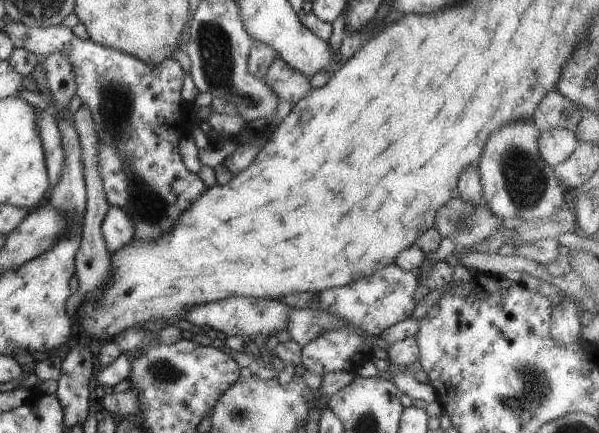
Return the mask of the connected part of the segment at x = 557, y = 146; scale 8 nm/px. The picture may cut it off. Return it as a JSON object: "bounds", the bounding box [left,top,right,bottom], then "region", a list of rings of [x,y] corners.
{"bounds":[537,127,578,168],"region":[[[554,127],[540,132],[537,147],[541,159],[554,168],[564,162],[577,149],[578,144],[575,132]]]}

